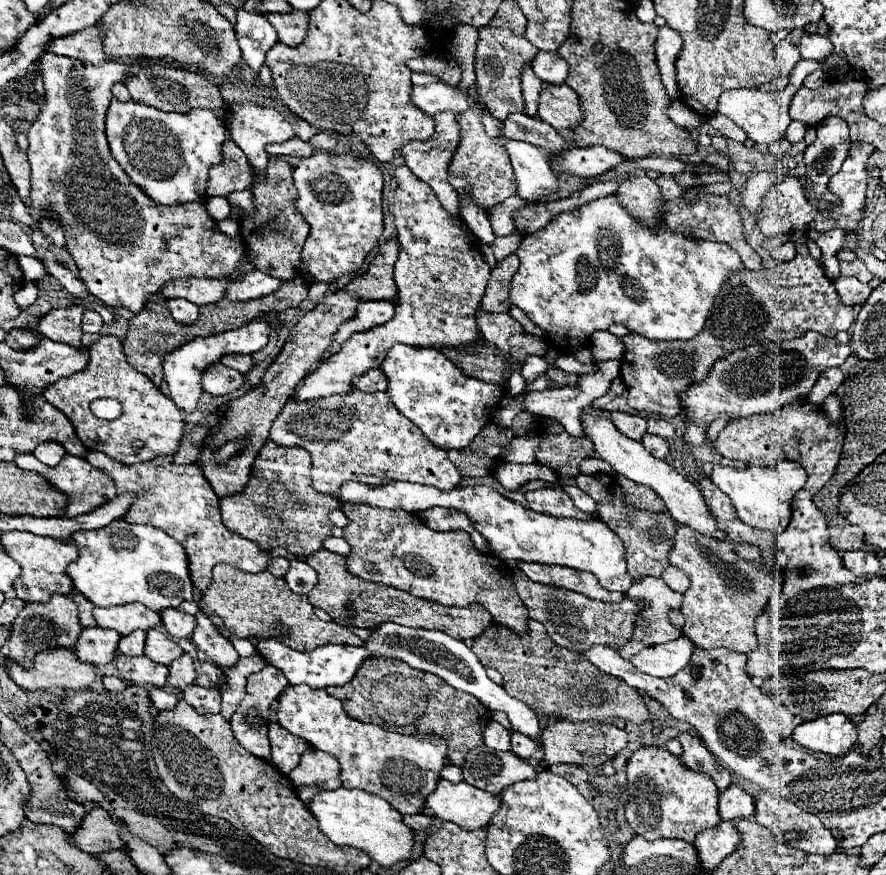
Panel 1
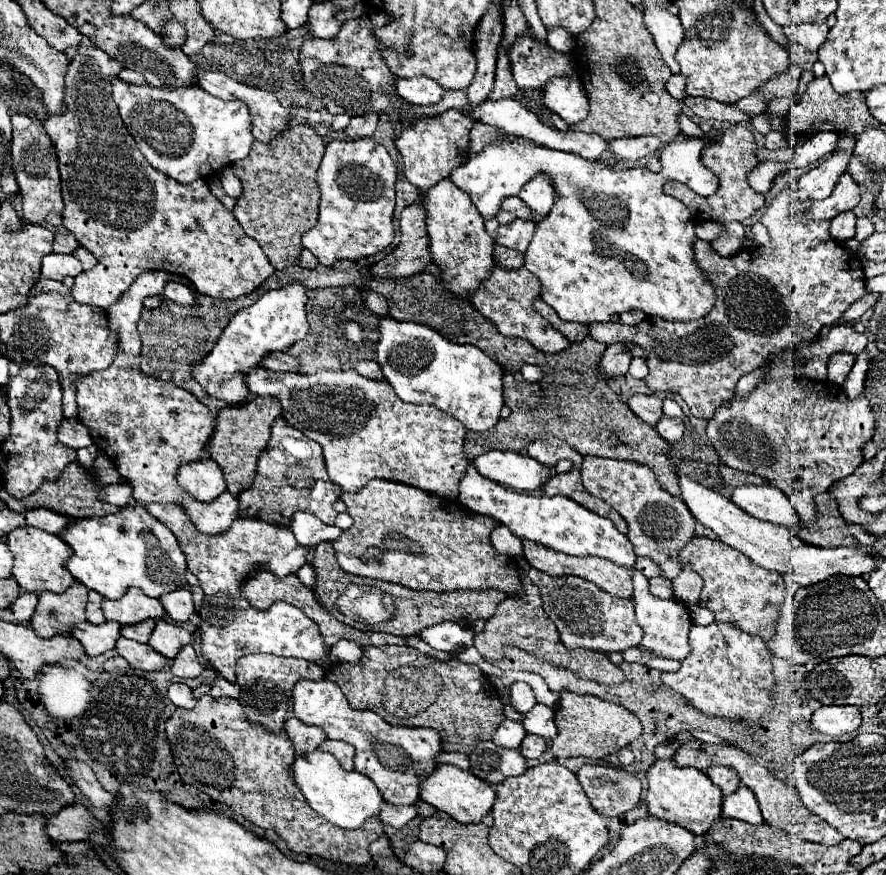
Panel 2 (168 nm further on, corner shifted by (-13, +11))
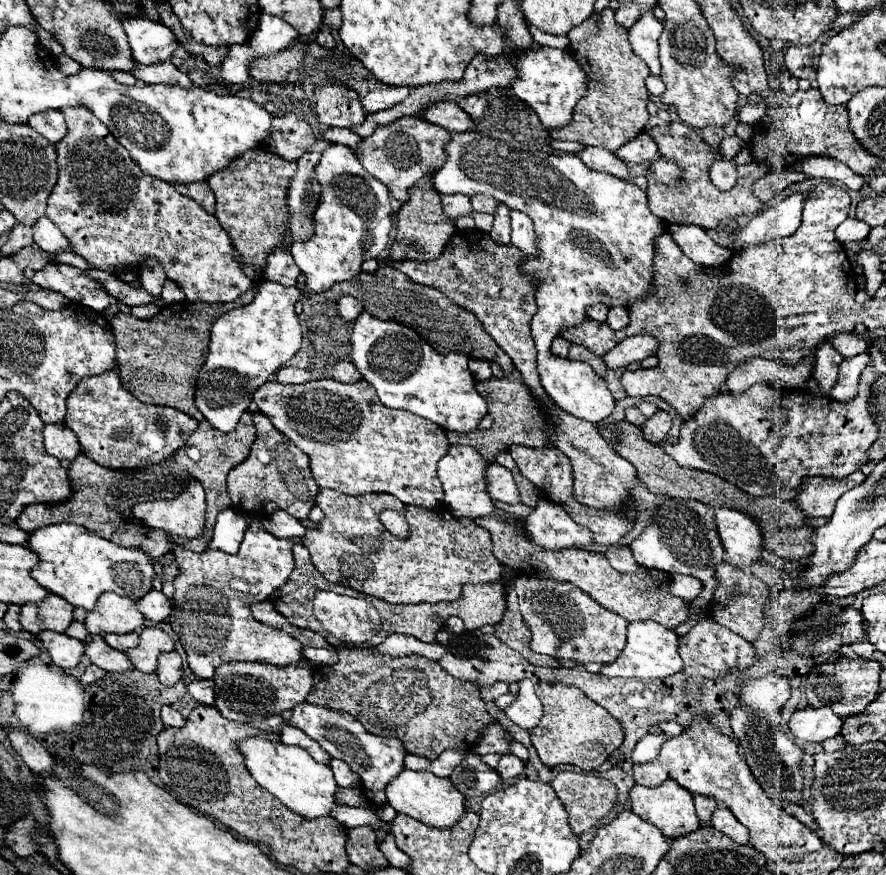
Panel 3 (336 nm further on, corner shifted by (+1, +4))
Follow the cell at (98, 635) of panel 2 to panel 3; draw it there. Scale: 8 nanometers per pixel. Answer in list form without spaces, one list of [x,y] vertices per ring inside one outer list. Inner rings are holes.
[[[52,630],[42,632],[40,640],[42,640],[44,648],[50,652],[52,662],[64,670],[76,668],[80,664],[80,658],[84,656],[84,648],[86,648],[84,640],[70,638],[66,634],[52,632]]]

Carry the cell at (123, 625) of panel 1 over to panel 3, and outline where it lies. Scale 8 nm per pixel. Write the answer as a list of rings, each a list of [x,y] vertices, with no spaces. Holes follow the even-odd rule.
[[[104,592],[96,608],[90,610],[86,616],[86,628],[92,636],[106,632],[140,632],[144,628],[144,622],[144,614],[136,608],[130,598],[112,592]]]

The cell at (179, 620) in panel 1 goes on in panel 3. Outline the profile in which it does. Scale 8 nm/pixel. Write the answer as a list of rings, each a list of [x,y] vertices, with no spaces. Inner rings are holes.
[[[150,590],[144,598],[138,600],[138,610],[152,622],[160,624],[160,622],[166,622],[170,618],[170,612],[172,612],[172,604],[170,600],[158,592],[158,590]]]

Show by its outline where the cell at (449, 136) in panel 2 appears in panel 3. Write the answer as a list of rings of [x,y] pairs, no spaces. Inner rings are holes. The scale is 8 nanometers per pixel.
[[[400,118],[388,126],[376,128],[376,132],[362,140],[362,144],[356,148],[356,156],[362,162],[362,166],[380,182],[388,186],[392,196],[398,202],[408,200],[408,190],[420,182],[422,178],[434,174],[444,166],[446,162],[446,144],[450,142],[450,132],[430,124],[424,118]]]

